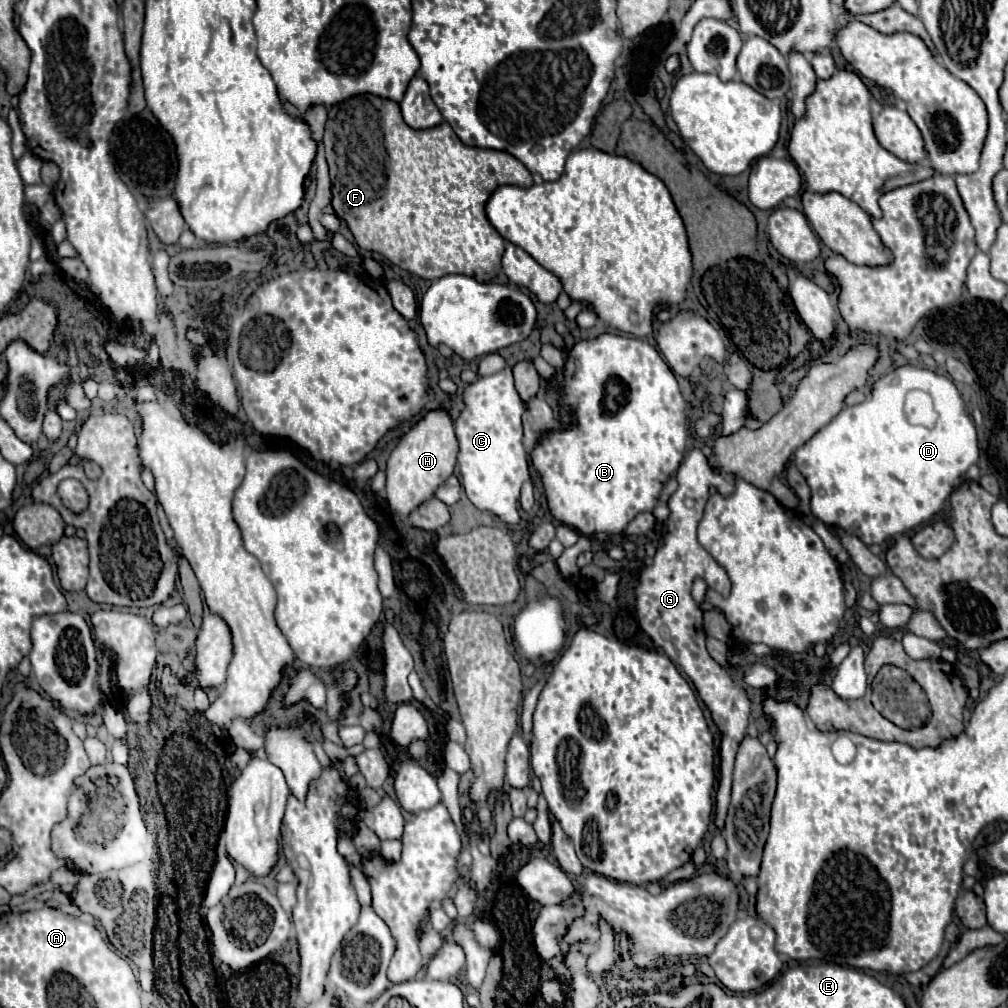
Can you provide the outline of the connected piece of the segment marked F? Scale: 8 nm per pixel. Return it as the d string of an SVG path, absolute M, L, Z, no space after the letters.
M360 94L360 96L354 96L354 98L348 98L336 106L332 106L328 110L328 120L326 120L326 132L324 132L324 146L326 146L326 160L328 160L328 168L330 168L330 180L332 180L332 208L334 212L346 220L350 232L354 234L356 238L356 244L362 248L362 250L370 250L370 252L378 252L382 254L384 258L388 258L392 264L420 276L420 278L426 278L426 280L432 280L432 278L440 278L440 276L446 276L446 274L464 274L464 276L472 276L476 280L492 280L500 268L502 268L502 254L504 254L504 248L506 248L506 242L504 238L492 228L492 224L488 222L486 218L486 202L490 198L490 194L504 182L504 184L510 184L510 186L520 186L520 188L530 188L534 184L534 180L530 182L530 172L528 168L516 160L512 154L508 152L500 152L500 150L484 150L484 148L472 148L472 146L464 146L460 142L460 138L454 134L452 126L448 122L442 122L438 124L436 128L430 128L430 130L412 130L404 124L402 116L400 116L400 108L396 102L392 100L384 100L384 98L378 98L378 96L372 96L372 94Z

